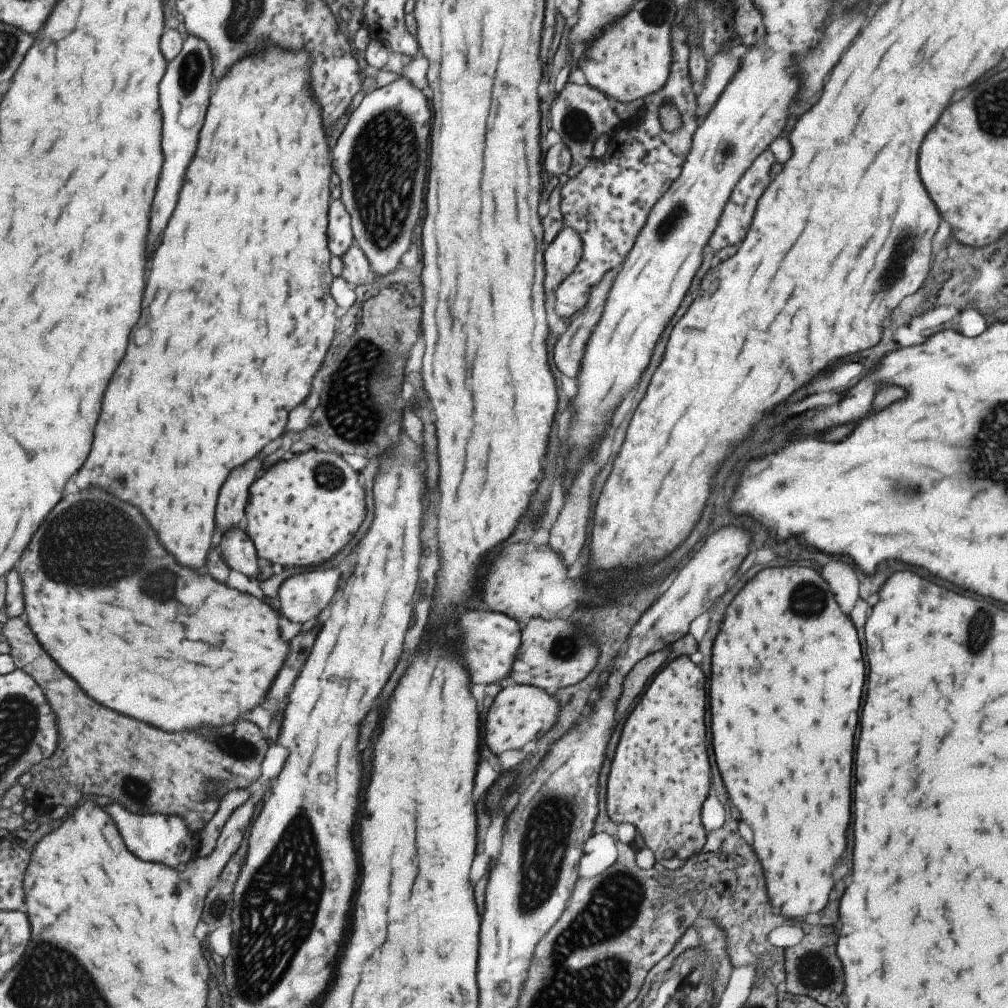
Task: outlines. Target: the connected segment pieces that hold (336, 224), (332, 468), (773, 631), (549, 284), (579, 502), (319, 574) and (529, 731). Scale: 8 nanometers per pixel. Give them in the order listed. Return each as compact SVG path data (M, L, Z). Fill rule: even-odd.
M333 200L327 210L327 248L333 256L342 257L353 243L350 216L339 200Z
M303 452L287 462L271 466L261 478L249 486L249 502L245 508L246 535L253 543L256 555L279 566L317 566L335 556L353 538L365 518L363 490L355 472L335 454Z
M781 566L781 568L765 568L753 576L731 600L725 608L719 634L713 640L711 648L711 670L709 670L709 720L711 720L711 738L713 738L713 752L717 760L719 774L723 778L725 790L729 800L737 808L737 814L747 822L753 832L751 846L761 860L766 893L770 903L783 918L789 918L793 923L800 923L805 916L819 912L827 896L833 888L831 868L833 862L841 858L841 852L847 846L847 824L849 824L849 808L851 808L851 754L853 754L853 732L857 728L857 712L861 706L861 690L865 682L865 666L861 660L861 648L857 644L855 628L851 620L839 610L829 592L827 582L817 574L817 570L807 566Z
M563 226L555 240L543 252L545 262L545 280L543 290L545 294L554 292L566 276L579 262L580 252L583 248L583 235L575 233L570 226Z
M591 452L591 460L579 468L571 492L565 496L565 502L555 516L549 528L547 548L555 550L561 556L565 566L571 566L579 556L579 550L585 542L585 524L587 524L587 494L591 486L591 476L597 472L597 452Z
M337 568L328 570L309 570L286 578L277 589L275 600L278 602L278 612L292 623L307 623L315 620L316 616L332 602L338 590L340 572Z
M509 684L497 692L493 704L485 716L485 744L493 754L507 750L519 750L525 742L535 740L539 734L547 732L557 716L556 700L545 691L520 684Z

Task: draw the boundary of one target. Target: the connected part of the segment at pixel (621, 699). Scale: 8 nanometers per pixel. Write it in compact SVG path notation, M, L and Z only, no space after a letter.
M668 647L655 652L655 654L645 656L622 678L620 693L614 708L615 721L618 720L621 714L629 712L629 706L633 704L635 696L641 694L641 690L645 688L645 682L659 670L659 666L667 655Z

